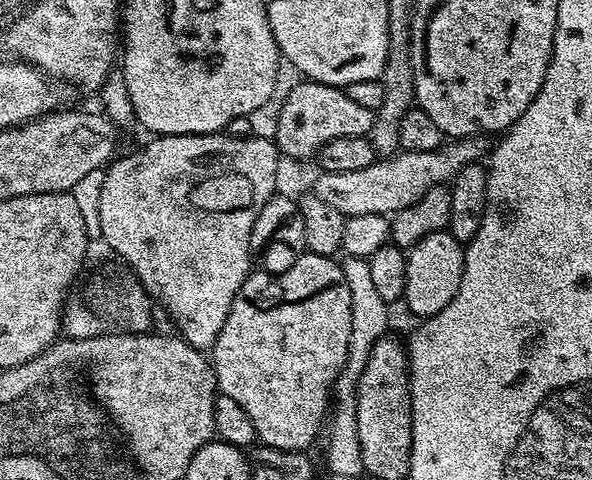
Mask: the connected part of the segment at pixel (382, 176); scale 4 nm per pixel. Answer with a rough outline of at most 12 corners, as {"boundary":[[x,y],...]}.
{"boundary":[[477,137],[402,150],[312,189],[336,212],[393,215],[477,163]]}

